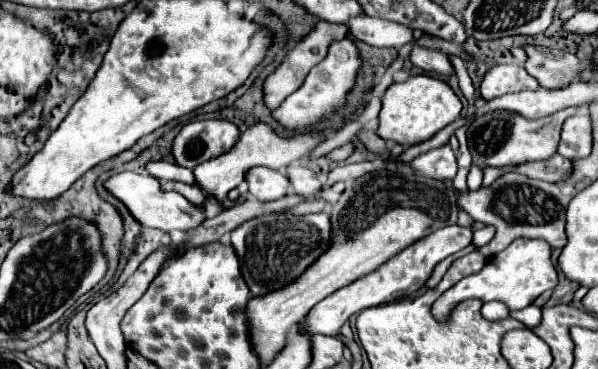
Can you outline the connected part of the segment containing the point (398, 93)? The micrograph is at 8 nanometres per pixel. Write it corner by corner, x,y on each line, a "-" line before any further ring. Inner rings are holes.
414,75
408,81
392,83
386,89
382,97
378,135
386,141
394,141
404,147
418,145
432,139
440,129
456,121
456,117
460,117
460,111
462,111
462,103
446,81
428,75

